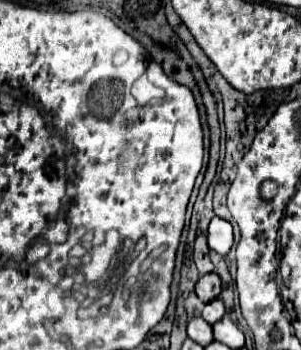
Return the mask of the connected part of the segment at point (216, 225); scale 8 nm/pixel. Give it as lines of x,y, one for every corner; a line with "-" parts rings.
214,216
210,226
208,226
208,246
226,256
228,250
232,248
232,242
234,242
234,236
232,236
232,224
220,216

